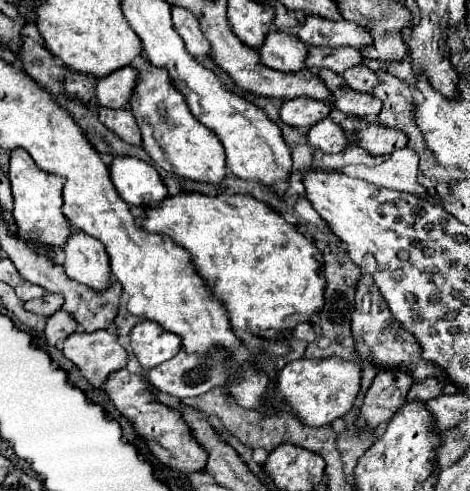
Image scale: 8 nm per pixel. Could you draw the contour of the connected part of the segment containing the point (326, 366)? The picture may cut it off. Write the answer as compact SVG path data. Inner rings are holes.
M324 358L324 360L294 360L278 372L278 392L286 406L290 406L300 420L310 426L330 426L336 418L342 418L354 406L360 392L362 366L358 362Z

